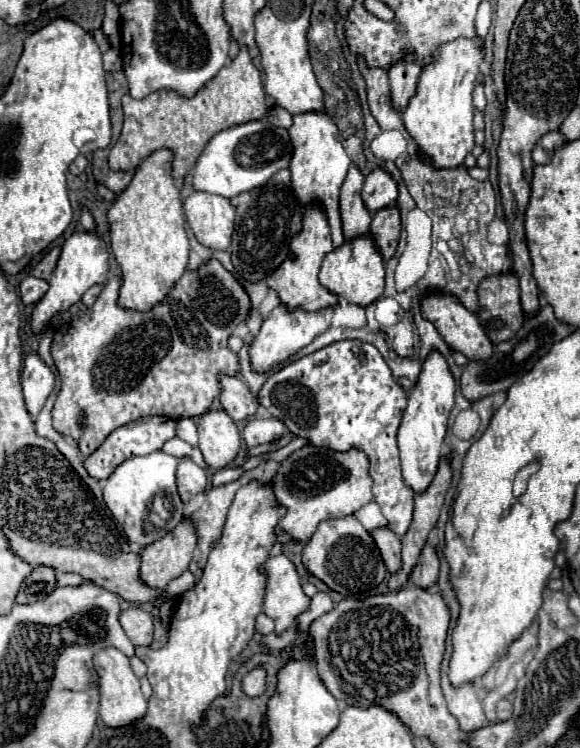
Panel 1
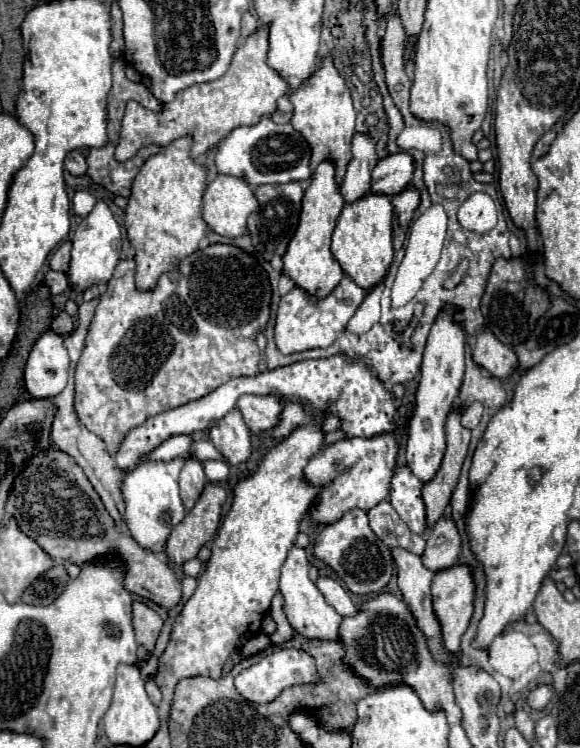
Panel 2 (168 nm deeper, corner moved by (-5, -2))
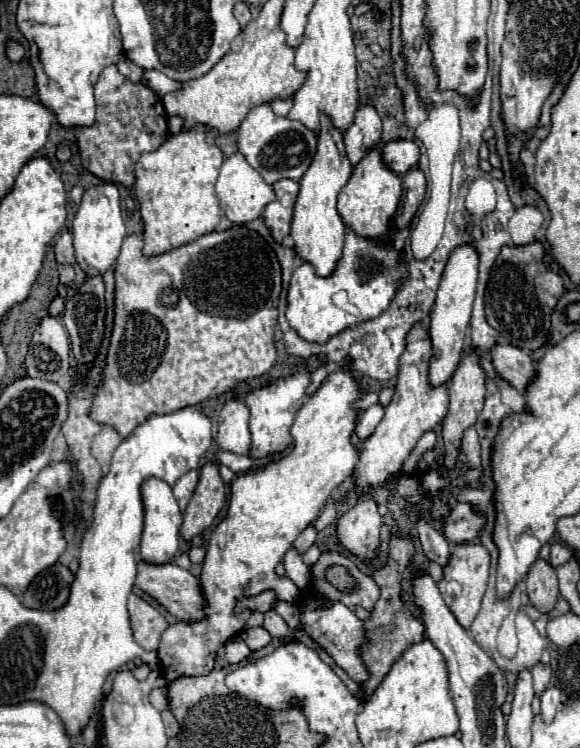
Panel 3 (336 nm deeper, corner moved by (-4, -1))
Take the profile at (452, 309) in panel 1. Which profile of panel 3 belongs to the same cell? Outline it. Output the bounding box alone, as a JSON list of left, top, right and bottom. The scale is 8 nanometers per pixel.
[491,344,537,394]

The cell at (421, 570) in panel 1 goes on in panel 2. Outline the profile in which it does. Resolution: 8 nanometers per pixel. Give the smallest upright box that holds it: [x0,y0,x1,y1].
[422,517,460,573]

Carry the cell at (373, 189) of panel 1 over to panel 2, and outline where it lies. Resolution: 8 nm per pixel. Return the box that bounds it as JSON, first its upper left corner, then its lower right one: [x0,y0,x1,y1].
[372,153,414,197]

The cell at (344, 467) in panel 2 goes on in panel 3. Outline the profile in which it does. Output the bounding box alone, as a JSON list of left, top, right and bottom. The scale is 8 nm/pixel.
[355,322,449,490]

